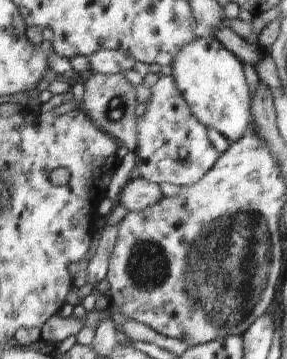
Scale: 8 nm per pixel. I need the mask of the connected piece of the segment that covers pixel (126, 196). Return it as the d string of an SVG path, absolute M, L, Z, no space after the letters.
M134 176L128 181L119 193L120 204L128 211L142 211L155 204L161 197L165 197L157 183L149 182Z

